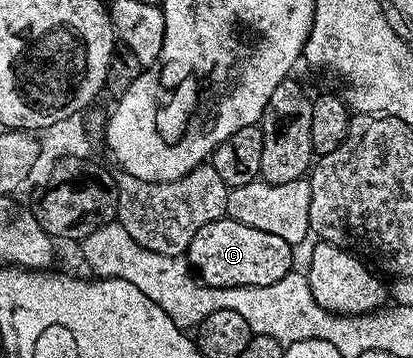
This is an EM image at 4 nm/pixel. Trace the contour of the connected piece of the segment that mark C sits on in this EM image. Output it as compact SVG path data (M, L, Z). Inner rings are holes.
M224 216L200 227L184 256L201 284L212 288L248 288L274 284L288 275L296 265L294 253L291 245L277 235L256 231L256 227L247 227L245 223L236 223L231 217Z

